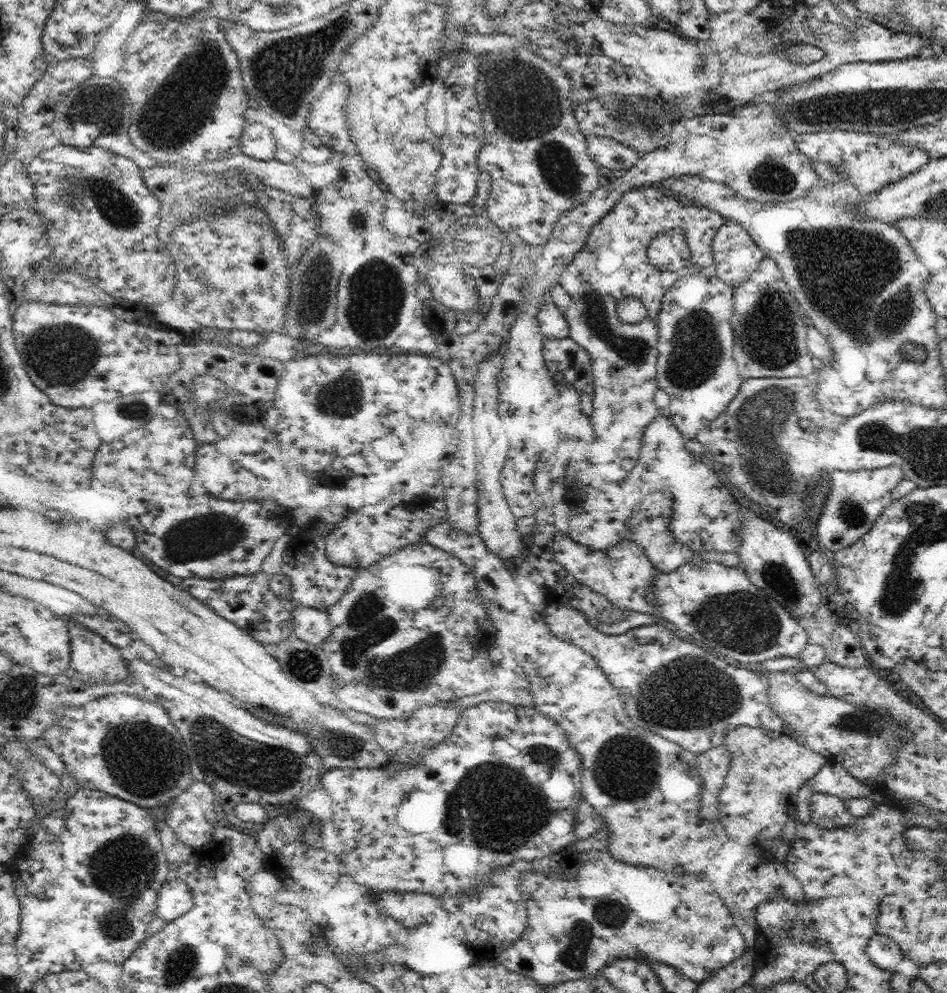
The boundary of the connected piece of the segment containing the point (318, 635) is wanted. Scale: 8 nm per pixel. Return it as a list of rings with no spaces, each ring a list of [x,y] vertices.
[[[296,607],[291,615],[294,634],[308,644],[322,646],[332,632],[328,613],[324,609]]]

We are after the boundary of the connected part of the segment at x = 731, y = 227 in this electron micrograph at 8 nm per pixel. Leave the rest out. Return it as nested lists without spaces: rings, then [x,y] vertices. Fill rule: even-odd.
[[[731,217],[725,218],[721,228],[716,232],[711,252],[713,253],[713,266],[710,272],[716,274],[721,281],[733,288],[746,282],[765,258],[764,252],[756,246],[750,234]]]

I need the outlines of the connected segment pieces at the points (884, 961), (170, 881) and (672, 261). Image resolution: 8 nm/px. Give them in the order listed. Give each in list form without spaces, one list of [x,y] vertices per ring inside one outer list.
[[[874,932],[869,938],[866,953],[868,953],[872,963],[878,968],[886,970],[889,974],[896,968],[906,967],[906,954],[903,953],[897,942],[886,936],[885,933]]]
[[[171,874],[156,896],[155,916],[158,924],[180,918],[192,907],[192,891],[182,879]]]
[[[672,228],[652,239],[647,254],[649,262],[660,271],[683,270],[685,263],[681,256],[686,252],[684,238],[685,232],[681,228]]]

